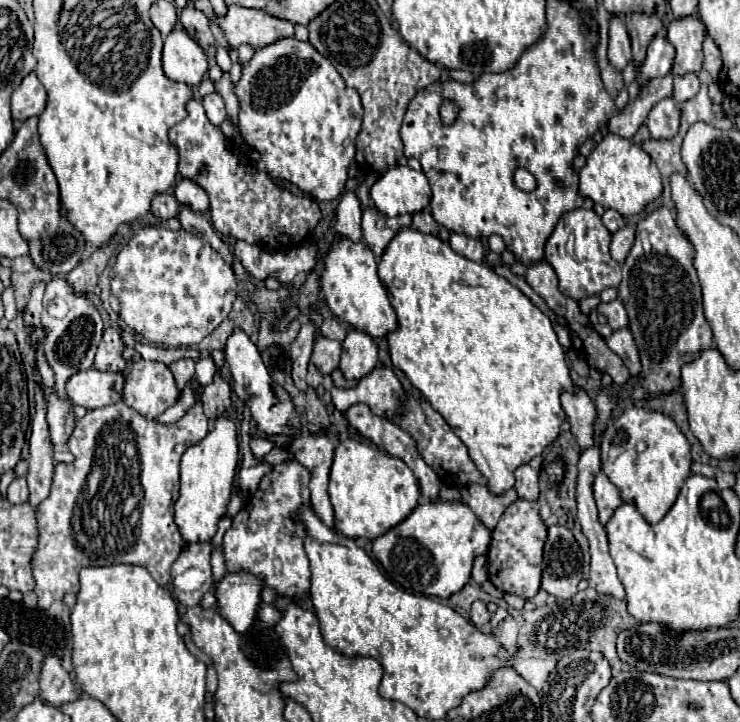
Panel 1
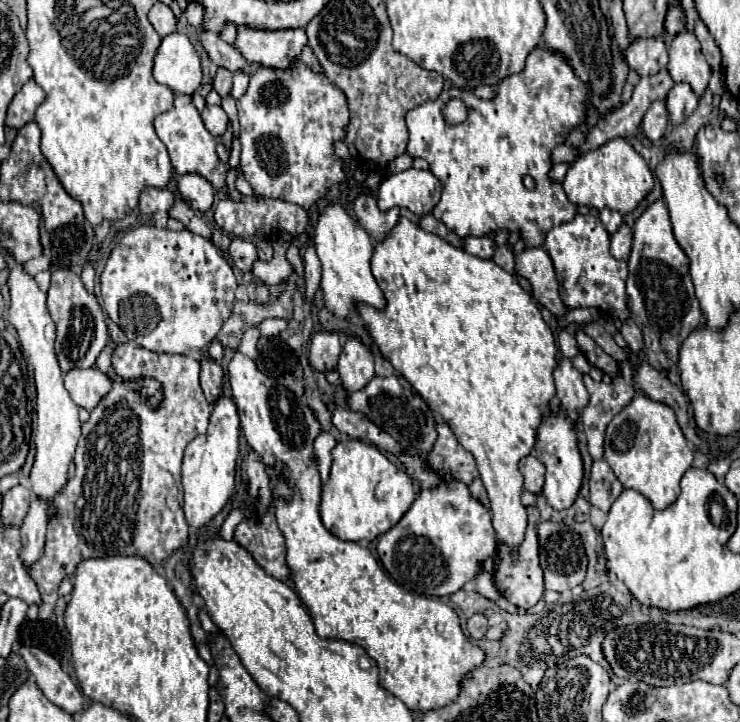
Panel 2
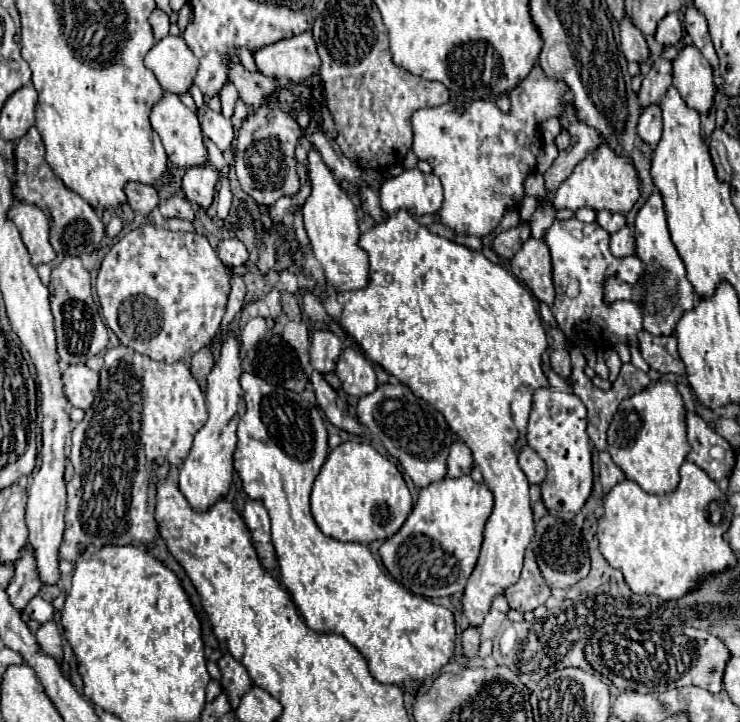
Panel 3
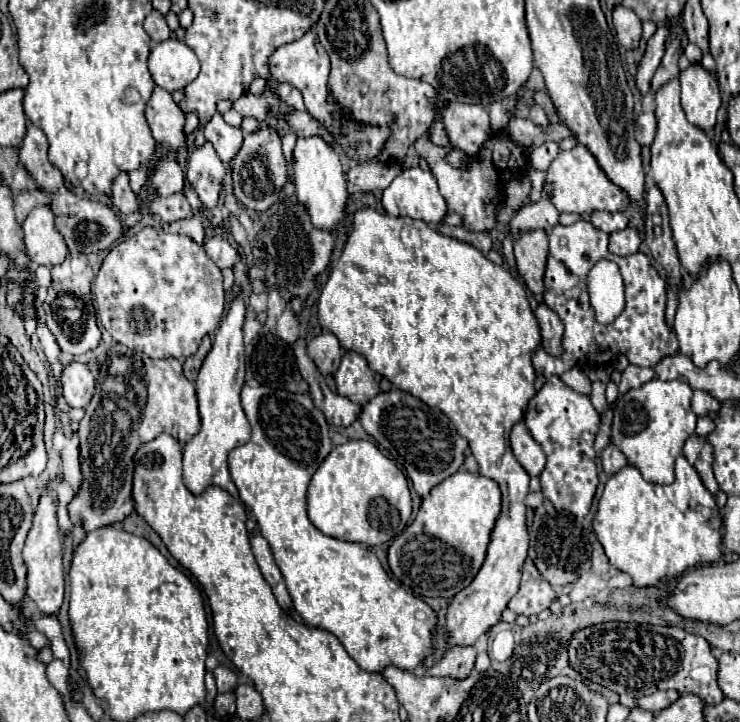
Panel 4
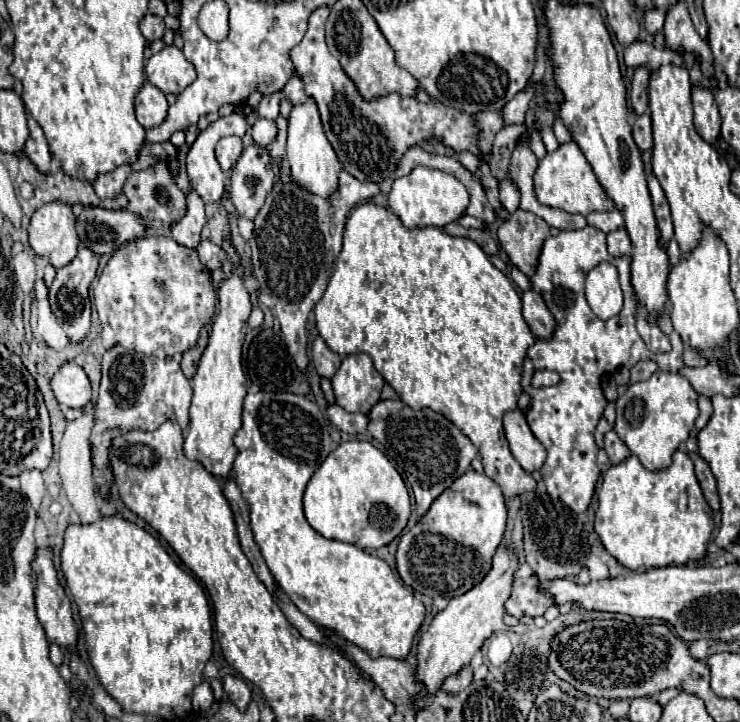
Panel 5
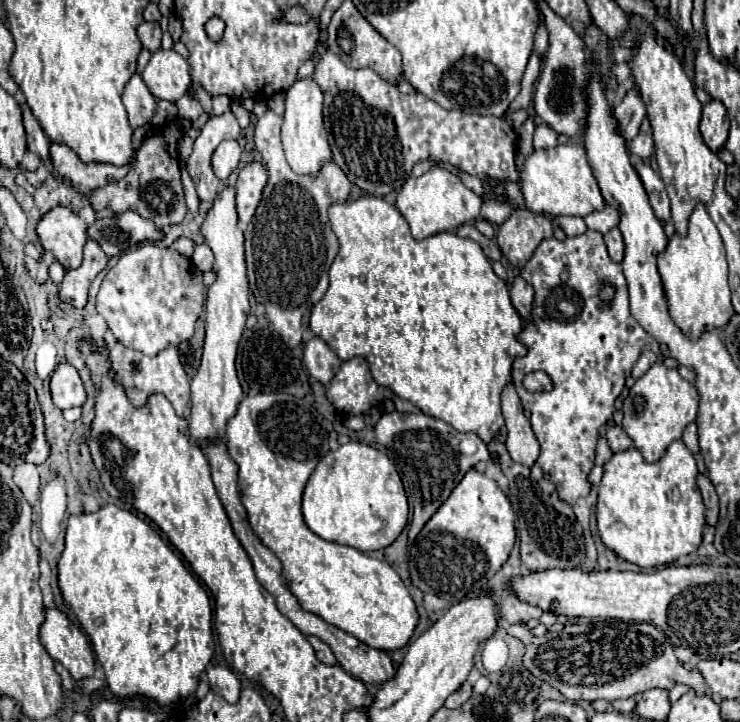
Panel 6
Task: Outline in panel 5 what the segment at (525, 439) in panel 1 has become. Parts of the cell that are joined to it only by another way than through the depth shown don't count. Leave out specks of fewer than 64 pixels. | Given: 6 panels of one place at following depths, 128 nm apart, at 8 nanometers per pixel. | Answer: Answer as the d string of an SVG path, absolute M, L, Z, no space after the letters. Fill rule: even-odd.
M372 202L358 204L348 214L342 252L314 312L320 336L336 354L368 354L410 408L432 408L448 416L478 448L484 474L500 484L506 504L522 492L536 490L537 482L516 462L502 434L502 416L518 408L522 362L536 338L522 318L520 294L476 242L448 236L436 226L404 228L392 210ZM500 544L492 558L492 568L484 576L484 580L466 594L452 598L450 604L434 616L430 628L422 634L418 642L416 678L424 682L428 692L440 690L442 680L446 676L456 674L462 666L470 664L470 658L484 644L486 638L490 638L498 630L506 630L506 624L502 622L502 616L506 614L504 602L512 594L512 578L516 568L518 568L518 558L514 548Z

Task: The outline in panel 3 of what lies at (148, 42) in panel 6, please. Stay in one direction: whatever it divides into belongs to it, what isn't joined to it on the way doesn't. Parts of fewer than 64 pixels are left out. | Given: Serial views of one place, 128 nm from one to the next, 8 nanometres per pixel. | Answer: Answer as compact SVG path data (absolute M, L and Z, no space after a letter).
M156 8L152 14L150 14L150 26L154 30L154 38L156 40L162 40L164 36L168 36L168 28L170 28L170 22L168 22L168 14L160 8Z

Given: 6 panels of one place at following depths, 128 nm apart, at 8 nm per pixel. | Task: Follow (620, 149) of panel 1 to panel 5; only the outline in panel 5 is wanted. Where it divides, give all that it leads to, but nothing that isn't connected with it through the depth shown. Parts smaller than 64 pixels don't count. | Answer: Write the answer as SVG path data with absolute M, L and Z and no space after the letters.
M576 142L560 144L556 152L550 152L540 160L538 170L534 174L534 190L536 198L544 206L560 208L568 214L590 214L594 210L612 210L614 202L608 198L604 188L600 186L596 174L592 172L592 166L588 164L586 156L580 152Z

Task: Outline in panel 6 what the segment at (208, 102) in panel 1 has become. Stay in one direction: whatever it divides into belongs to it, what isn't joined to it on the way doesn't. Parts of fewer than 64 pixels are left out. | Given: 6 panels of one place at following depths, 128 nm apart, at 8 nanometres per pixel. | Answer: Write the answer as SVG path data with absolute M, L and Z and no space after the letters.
M222 140L220 146L216 148L214 156L212 156L212 168L216 172L216 176L224 182L232 170L240 164L240 146L236 140Z

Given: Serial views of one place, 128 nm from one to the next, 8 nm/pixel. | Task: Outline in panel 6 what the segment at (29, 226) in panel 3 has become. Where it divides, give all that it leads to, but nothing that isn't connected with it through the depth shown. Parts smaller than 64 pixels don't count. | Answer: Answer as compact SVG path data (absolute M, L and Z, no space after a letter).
M56 206L52 210L48 210L40 220L38 220L38 226L36 226L36 234L38 234L38 240L42 244L42 248L46 252L52 252L54 258L64 266L64 268L78 268L80 266L80 260L82 260L82 248L88 240L86 236L86 222L74 214L70 208L66 206Z

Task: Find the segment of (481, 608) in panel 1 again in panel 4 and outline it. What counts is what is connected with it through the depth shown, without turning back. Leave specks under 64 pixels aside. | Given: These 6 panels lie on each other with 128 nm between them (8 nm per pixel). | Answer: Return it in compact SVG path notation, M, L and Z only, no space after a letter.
M452 646L442 662L436 666L428 668L428 676L452 676L452 678L464 678L472 672L474 668L474 658L476 658L476 648L474 646Z

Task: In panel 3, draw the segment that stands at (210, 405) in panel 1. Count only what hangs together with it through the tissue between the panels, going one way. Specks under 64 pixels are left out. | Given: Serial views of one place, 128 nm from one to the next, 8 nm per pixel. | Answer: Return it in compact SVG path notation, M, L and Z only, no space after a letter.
M208 346L202 348L200 352L196 352L190 360L190 370L198 378L198 384L204 392L206 392L206 378L208 378L212 368L214 368L214 356L212 356L212 350Z

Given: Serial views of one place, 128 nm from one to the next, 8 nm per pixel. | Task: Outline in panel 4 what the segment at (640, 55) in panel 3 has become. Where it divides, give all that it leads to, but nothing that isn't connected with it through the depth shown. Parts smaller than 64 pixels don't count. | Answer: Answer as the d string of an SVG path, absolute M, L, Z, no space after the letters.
M624 6L614 8L614 30L616 30L620 44L626 50L638 48L640 38L642 38L642 22L632 10L628 10Z

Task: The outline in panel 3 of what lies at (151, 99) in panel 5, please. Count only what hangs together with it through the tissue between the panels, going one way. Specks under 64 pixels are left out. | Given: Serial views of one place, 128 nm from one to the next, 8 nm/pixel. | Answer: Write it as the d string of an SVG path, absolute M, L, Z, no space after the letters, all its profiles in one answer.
M166 92L164 98L152 108L150 124L154 132L160 136L164 150L168 154L168 160L178 168L190 168L190 166L204 166L208 164L206 158L206 144L204 144L204 132L198 122L198 114L186 108L180 100L180 96Z

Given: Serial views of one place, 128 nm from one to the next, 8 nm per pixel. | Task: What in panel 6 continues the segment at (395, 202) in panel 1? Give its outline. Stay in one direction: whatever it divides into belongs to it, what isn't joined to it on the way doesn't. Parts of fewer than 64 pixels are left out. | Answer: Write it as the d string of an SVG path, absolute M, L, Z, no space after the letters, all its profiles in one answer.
M432 166L420 178L408 178L396 196L396 208L406 218L416 240L428 238L436 232L454 232L458 226L474 222L480 216L480 206L482 198L478 194L468 190L458 176L438 166Z

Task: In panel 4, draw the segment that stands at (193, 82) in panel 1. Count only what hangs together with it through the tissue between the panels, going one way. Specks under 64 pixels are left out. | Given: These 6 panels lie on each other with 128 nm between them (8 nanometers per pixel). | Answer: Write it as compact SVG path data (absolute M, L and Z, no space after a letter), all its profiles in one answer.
M170 38L152 46L148 68L156 86L174 92L184 90L186 84L198 76L200 62L192 48L176 38Z

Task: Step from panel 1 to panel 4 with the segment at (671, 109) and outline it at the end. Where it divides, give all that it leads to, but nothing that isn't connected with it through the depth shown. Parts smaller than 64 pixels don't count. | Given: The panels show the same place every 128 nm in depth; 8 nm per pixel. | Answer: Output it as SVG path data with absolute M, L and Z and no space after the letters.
M646 110L636 118L636 142L640 146L650 146L654 136L656 136L656 116L652 110Z

